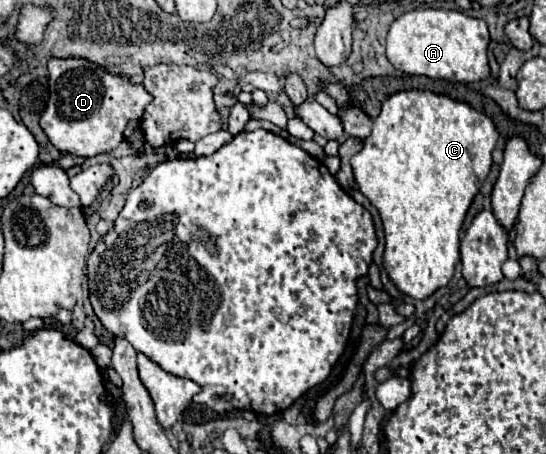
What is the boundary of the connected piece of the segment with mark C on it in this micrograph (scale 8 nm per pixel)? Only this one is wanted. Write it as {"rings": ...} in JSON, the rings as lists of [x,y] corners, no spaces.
{"rings":[[[404,90],[384,100],[370,136],[364,140],[362,150],[352,158],[352,170],[360,192],[380,212],[386,232],[384,268],[404,294],[424,300],[450,282],[454,266],[460,260],[458,232],[468,206],[490,172],[492,150],[496,148],[498,138],[500,134],[494,128],[494,122],[484,112],[444,94]]]}

